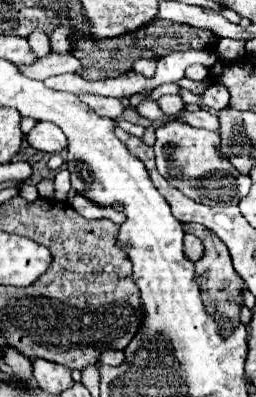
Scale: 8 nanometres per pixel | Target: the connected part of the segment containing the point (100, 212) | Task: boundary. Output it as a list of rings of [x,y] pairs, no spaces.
[[[76,194],[71,198],[69,205],[81,216],[85,216],[85,218],[111,218],[114,223],[119,225],[126,220],[125,214],[118,213],[113,208],[98,207],[91,200],[85,198],[85,196],[81,196],[81,194]]]

